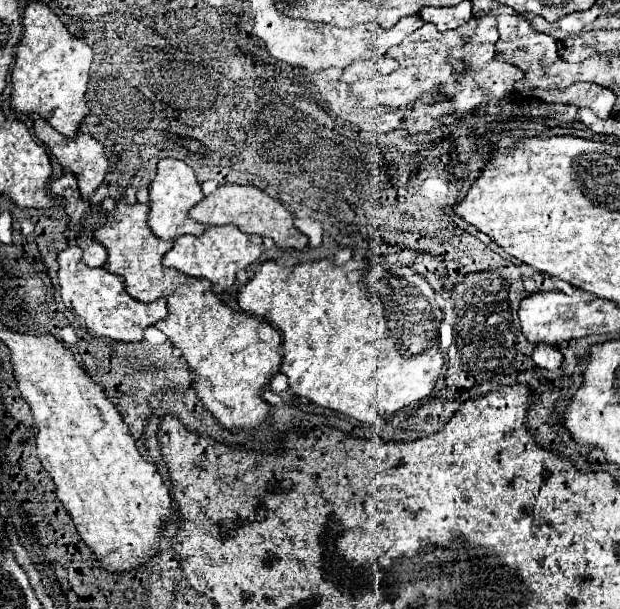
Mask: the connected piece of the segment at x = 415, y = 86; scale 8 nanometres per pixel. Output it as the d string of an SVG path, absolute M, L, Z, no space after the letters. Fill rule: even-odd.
M481 17L481 19L471 19L467 21L465 25L461 25L459 29L453 29L453 31L439 31L435 25L429 25L425 23L421 29L417 29L413 35L405 37L405 41L401 41L399 45L395 45L393 49L389 49L385 55L395 59L399 63L399 69L395 69L393 73L389 73L389 79L387 81L379 81L379 87L375 87L375 95L377 98L372 99L373 107L382 105L383 107L389 106L391 103L395 105L393 109L397 109L399 105L407 105L407 103L413 103L417 101L423 93L427 91L439 91L441 95L449 97L451 105L453 105L453 113L456 117L463 117L463 114L467 114L468 111L474 110L481 103L487 103L491 99L503 99L507 95L511 95L515 89L515 83L523 77L521 69L505 63L505 61L499 61L495 59L495 43L499 39L499 33L497 33L497 23L495 23L495 17ZM451 59L459 59L465 63L465 73L463 75L455 75L455 69L453 65L449 63Z

